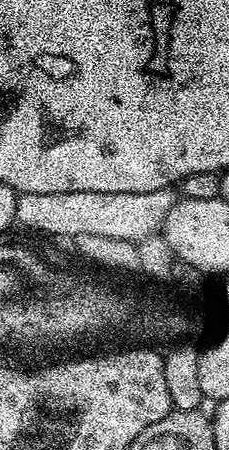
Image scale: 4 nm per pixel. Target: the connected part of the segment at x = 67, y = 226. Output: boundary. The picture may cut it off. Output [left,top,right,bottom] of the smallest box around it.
[16,187,178,243]

